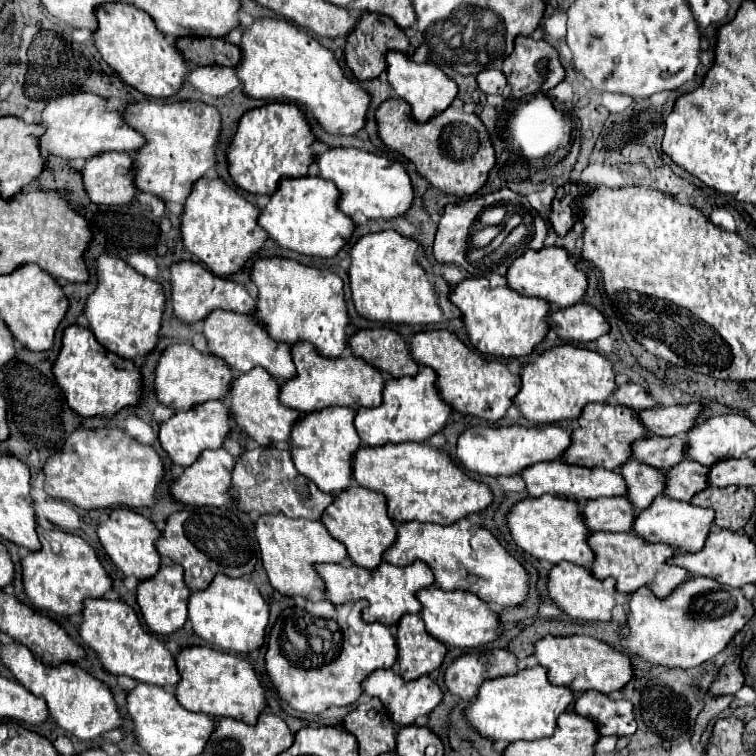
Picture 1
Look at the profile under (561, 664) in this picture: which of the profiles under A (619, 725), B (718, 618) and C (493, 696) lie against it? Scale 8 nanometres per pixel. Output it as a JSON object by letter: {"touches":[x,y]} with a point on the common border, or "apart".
{"A":{"touches":[594,690]},"B":{"touches":[626,651]},"C":{"touches":[554,683]}}

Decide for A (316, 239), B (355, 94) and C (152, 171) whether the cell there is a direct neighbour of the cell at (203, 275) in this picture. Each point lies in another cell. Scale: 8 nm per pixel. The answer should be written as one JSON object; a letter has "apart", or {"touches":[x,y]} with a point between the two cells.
{"A":"apart","B":"apart","C":"apart"}

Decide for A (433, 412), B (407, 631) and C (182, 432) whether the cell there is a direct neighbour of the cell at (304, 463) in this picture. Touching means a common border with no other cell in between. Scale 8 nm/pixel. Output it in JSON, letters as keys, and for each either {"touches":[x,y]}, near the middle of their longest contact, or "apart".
{"A":{"touches":[356,429]},"B":"apart","C":"apart"}

